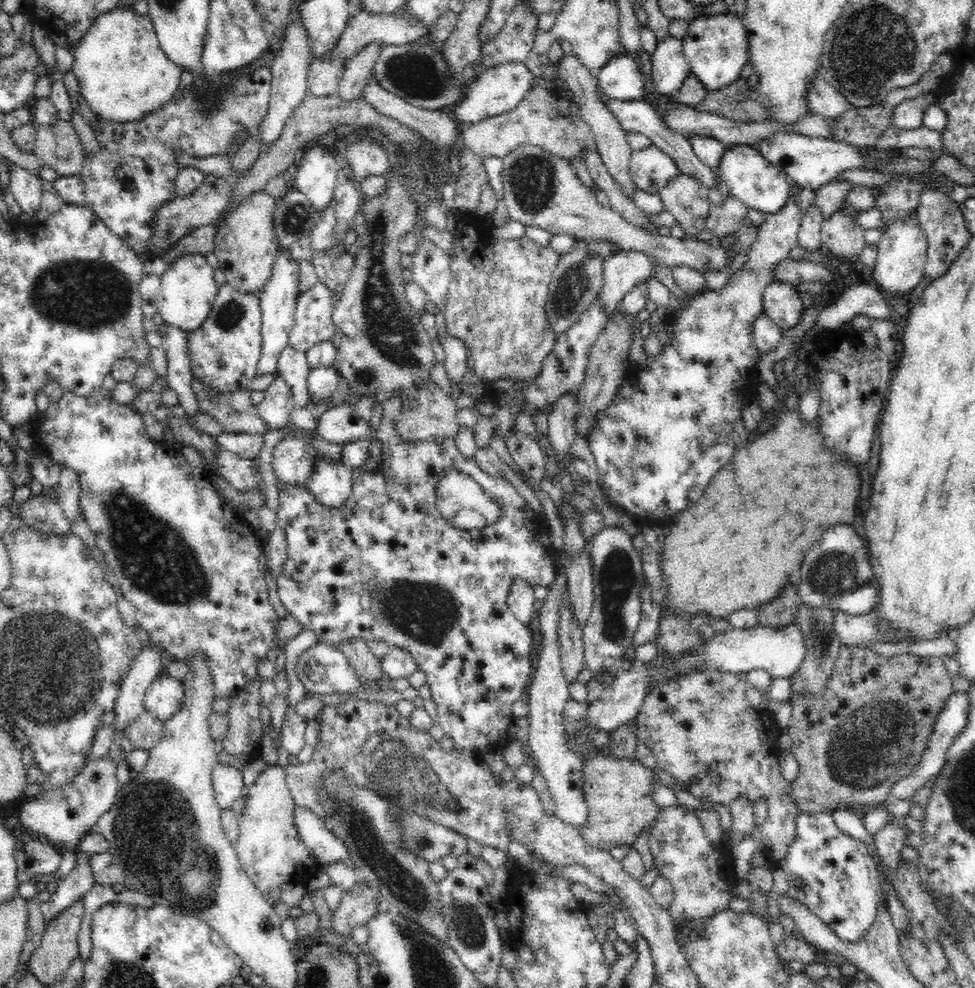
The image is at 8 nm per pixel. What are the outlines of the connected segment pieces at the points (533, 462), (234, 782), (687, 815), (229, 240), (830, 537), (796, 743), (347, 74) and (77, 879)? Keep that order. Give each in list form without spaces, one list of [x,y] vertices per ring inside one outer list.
[[[514,431],[506,438],[506,445],[514,462],[523,474],[540,483],[544,478],[544,452],[534,438]]]
[[[219,762],[212,772],[212,784],[215,801],[222,810],[230,809],[234,800],[246,790],[242,770]]]
[[[683,805],[662,807],[650,831],[649,848],[654,867],[673,887],[675,898],[669,914],[675,930],[680,926],[689,926],[689,930],[698,932],[706,919],[729,909],[732,892],[740,879],[729,872],[733,866],[731,857],[725,849],[710,843],[696,813]]]
[[[258,190],[242,199],[218,224],[214,239],[213,253],[219,260],[219,267],[232,287],[242,293],[260,294],[265,282],[270,278],[276,246],[274,213],[276,199],[266,190]]]
[[[834,524],[826,530],[822,540],[806,554],[801,566],[801,582],[797,587],[802,603],[814,609],[828,607],[852,615],[870,613],[875,609],[881,587],[875,582],[865,539],[851,525]]]
[[[843,646],[836,661],[834,673],[828,678],[828,684],[826,684],[826,688],[822,690],[820,696],[815,696],[815,694],[804,694],[804,696],[796,694],[794,698],[789,700],[792,706],[792,716],[785,730],[792,740],[791,753],[796,757],[796,761],[798,761],[798,765],[800,765],[800,772],[798,772],[798,776],[792,783],[792,786],[790,786],[790,797],[792,797],[792,799],[796,801],[796,805],[798,805],[798,814],[819,813],[823,810],[834,813],[836,812],[836,807],[840,805],[842,805],[842,808],[855,804],[876,806],[887,800],[894,783],[898,782],[900,778],[906,778],[906,776],[914,770],[914,766],[920,762],[920,756],[922,756],[923,750],[926,750],[928,738],[930,734],[932,734],[932,730],[934,730],[936,718],[938,718],[938,714],[940,714],[942,708],[944,708],[947,698],[950,698],[950,694],[953,692],[952,675],[948,672],[948,668],[946,668],[946,664],[944,664],[941,657],[919,656],[912,655],[911,653],[884,657],[867,647]]]
[[[366,44],[352,59],[345,64],[337,94],[342,100],[350,102],[363,98],[364,86],[373,74],[373,67],[381,52],[381,44]]]
[[[78,850],[75,852],[78,862],[76,868],[61,881],[56,892],[51,894],[48,902],[39,904],[40,911],[46,920],[56,918],[60,912],[81,900],[95,886],[94,874],[91,868],[91,854]]]

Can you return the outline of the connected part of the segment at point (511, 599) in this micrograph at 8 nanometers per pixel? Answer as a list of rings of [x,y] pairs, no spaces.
[[[514,579],[509,586],[507,596],[508,608],[514,613],[514,616],[530,628],[532,618],[536,618],[534,609],[534,600],[536,600],[535,588],[524,579]]]

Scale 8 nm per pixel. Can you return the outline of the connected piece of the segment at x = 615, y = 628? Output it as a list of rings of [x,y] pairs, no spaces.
[[[605,527],[600,533],[588,537],[585,551],[589,554],[593,574],[594,600],[591,614],[582,628],[586,668],[596,674],[606,671],[604,660],[622,660],[626,649],[631,647],[633,636],[642,618],[642,588],[647,578],[642,567],[641,551],[636,551],[626,530]]]

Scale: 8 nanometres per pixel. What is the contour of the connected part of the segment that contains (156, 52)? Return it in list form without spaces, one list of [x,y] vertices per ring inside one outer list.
[[[114,7],[99,14],[83,34],[82,42],[73,50],[73,73],[78,80],[79,92],[85,98],[92,111],[100,117],[114,122],[132,122],[143,119],[145,114],[158,110],[173,99],[180,86],[182,69],[160,47],[152,19],[136,13],[134,7]]]

